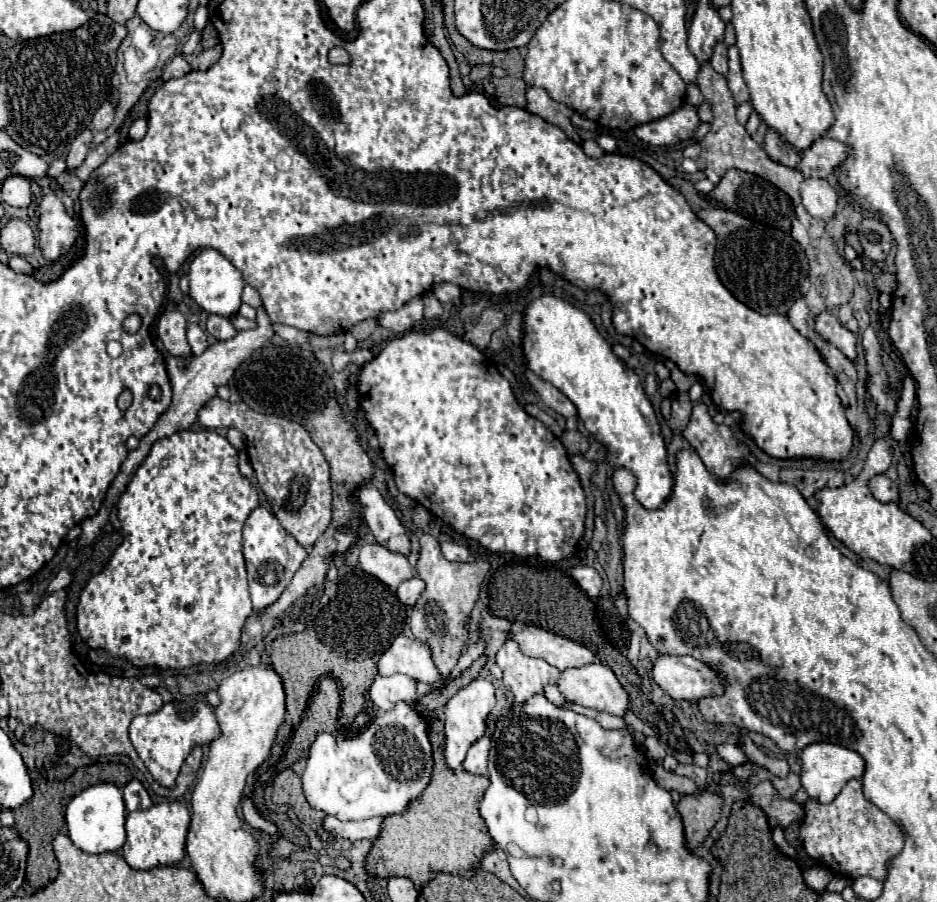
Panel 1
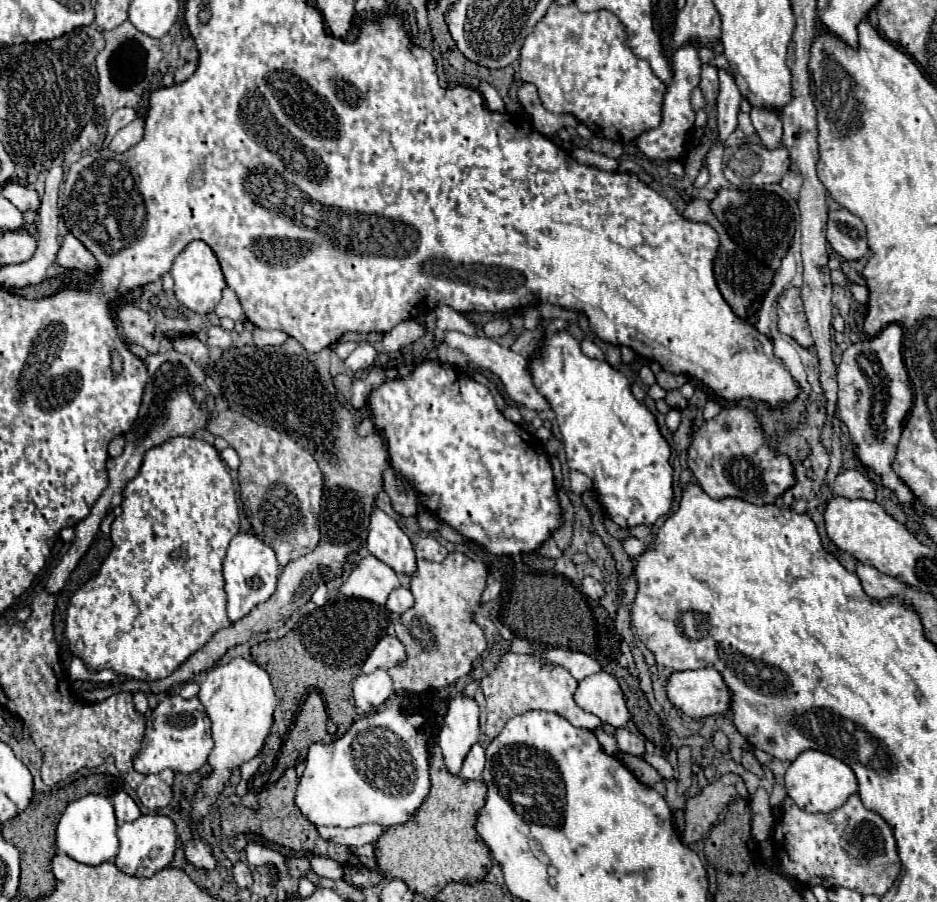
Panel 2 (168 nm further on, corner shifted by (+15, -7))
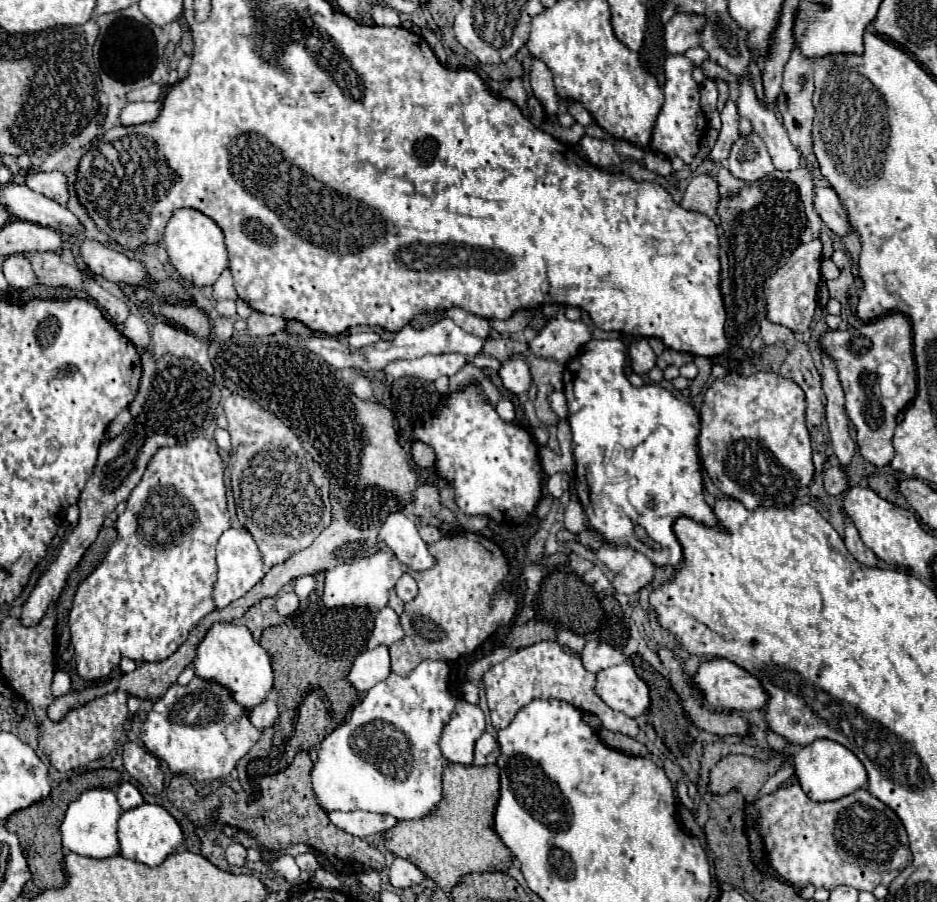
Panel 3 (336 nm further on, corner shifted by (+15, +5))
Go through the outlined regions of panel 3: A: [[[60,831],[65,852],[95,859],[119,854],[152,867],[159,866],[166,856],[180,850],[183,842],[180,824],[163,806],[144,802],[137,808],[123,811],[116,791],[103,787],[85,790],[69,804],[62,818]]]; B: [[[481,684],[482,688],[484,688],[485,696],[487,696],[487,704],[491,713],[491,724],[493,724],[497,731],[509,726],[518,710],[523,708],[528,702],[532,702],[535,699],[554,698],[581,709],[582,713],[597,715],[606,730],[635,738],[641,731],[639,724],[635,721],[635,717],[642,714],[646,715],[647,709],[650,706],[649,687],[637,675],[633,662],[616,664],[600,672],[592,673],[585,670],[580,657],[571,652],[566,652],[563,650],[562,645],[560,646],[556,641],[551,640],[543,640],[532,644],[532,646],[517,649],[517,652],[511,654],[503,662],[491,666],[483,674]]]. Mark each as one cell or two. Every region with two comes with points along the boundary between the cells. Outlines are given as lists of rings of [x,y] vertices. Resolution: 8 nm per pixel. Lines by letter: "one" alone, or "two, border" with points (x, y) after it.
A: two, border (123, 811), (117, 820), (119, 853)
B: two, border (596, 673), (593, 687), (594, 692), (607, 705), (634, 719)

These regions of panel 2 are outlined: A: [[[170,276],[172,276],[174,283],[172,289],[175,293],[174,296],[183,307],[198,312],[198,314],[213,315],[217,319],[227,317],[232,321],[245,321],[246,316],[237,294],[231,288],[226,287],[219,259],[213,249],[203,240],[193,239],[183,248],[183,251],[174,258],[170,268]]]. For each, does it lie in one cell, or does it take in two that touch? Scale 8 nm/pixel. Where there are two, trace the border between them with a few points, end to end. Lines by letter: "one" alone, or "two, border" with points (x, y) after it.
A: two, border (226, 287), (221, 292), (221, 297), (212, 310), (213, 314)

